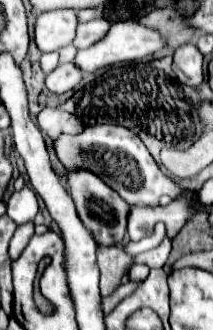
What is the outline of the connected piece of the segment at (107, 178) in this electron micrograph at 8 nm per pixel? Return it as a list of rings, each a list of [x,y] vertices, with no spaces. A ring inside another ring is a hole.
[[[91,125],[85,127],[79,137],[57,137],[53,141],[53,149],[65,169],[89,169],[91,173],[101,177],[111,189],[115,189],[129,205],[157,205],[161,195],[181,197],[187,193],[159,169],[143,141],[137,139],[133,131],[119,125]]]

